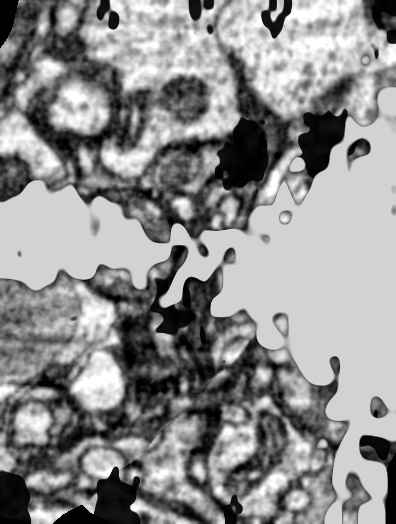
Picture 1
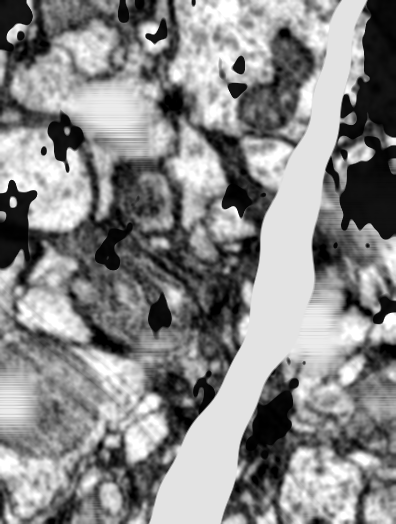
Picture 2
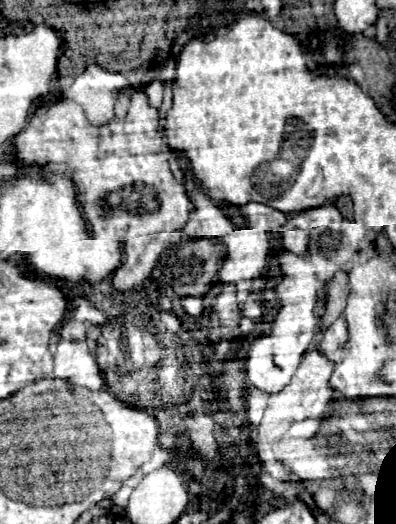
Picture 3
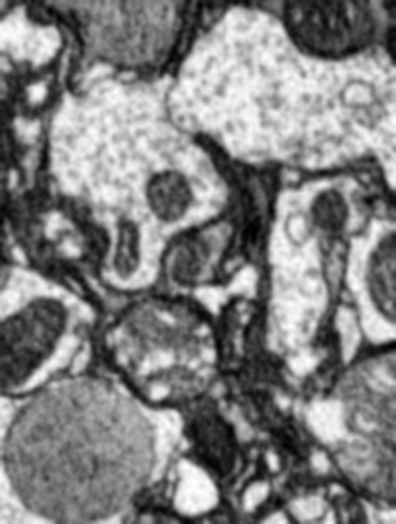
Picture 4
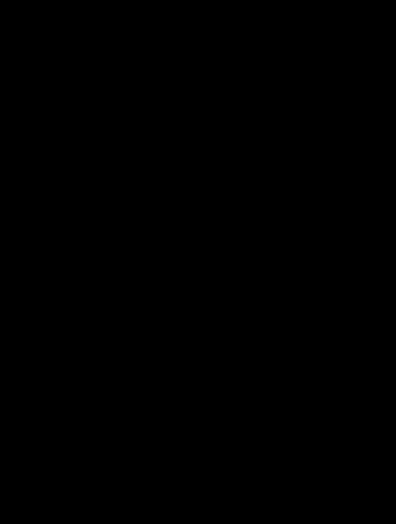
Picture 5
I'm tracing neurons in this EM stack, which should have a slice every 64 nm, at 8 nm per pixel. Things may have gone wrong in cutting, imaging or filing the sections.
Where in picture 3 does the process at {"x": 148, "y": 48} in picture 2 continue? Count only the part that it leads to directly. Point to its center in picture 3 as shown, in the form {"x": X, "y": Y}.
{"x": 154, "y": 90}

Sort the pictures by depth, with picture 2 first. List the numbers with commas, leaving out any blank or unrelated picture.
2, 3, 1, 4

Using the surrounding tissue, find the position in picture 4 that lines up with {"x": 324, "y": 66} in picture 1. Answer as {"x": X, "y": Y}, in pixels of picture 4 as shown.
{"x": 284, "y": 112}

